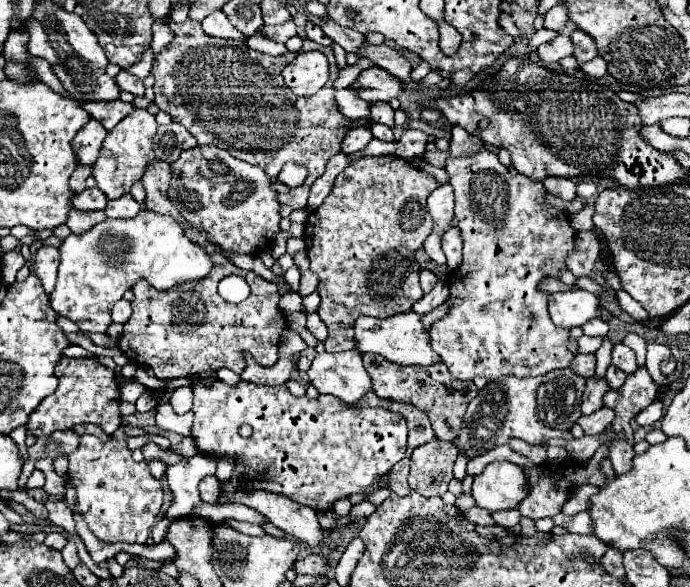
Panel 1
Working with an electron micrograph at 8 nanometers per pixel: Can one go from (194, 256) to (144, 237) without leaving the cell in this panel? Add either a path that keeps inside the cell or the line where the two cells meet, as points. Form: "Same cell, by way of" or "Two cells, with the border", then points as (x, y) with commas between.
Same cell, by way of (169, 244)

